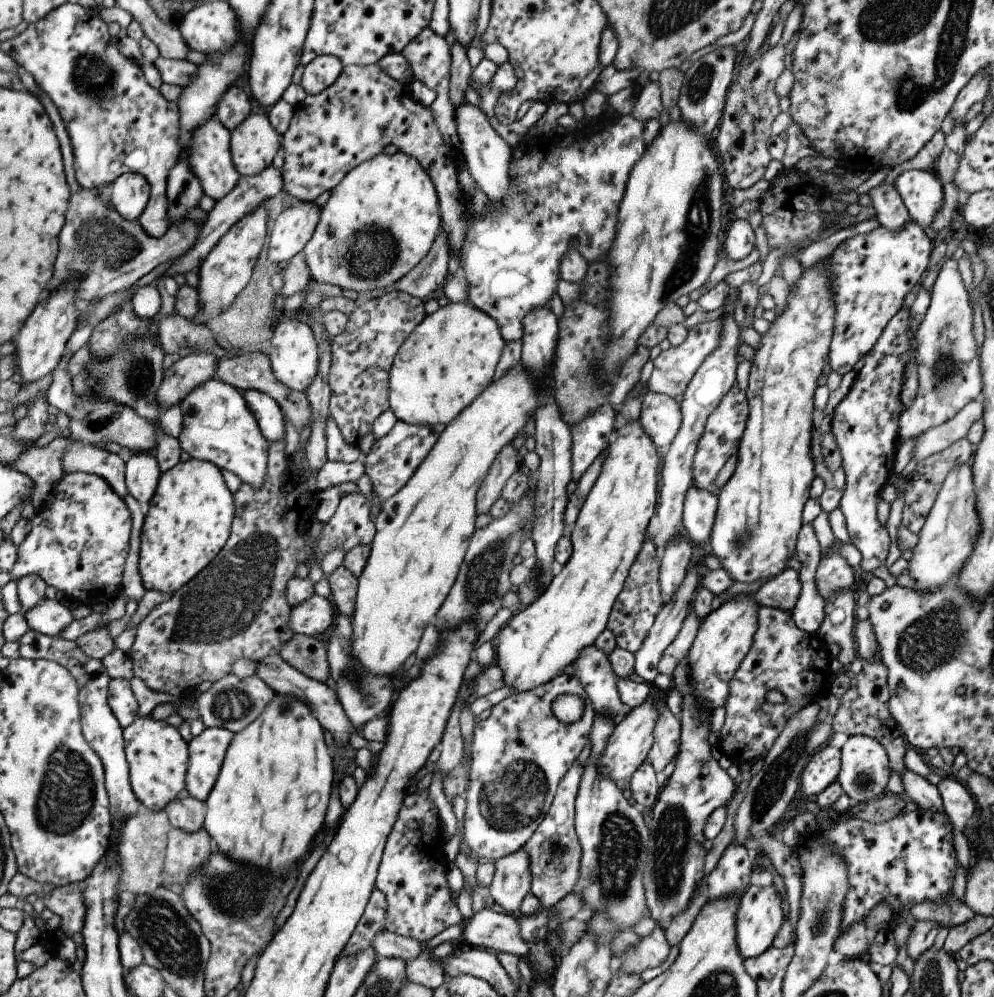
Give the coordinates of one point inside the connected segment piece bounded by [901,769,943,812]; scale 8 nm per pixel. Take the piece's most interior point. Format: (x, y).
(927, 796)

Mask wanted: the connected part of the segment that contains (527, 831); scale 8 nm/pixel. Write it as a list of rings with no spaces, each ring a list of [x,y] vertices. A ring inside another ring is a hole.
[[[564,673],[556,676],[551,682],[540,684],[534,690],[498,696],[498,700],[490,710],[490,716],[475,724],[473,732],[470,780],[464,795],[466,814],[463,828],[464,844],[472,856],[480,862],[495,863],[526,845],[548,812],[560,780],[564,779],[569,766],[579,758],[588,743],[594,718],[594,708],[590,701],[587,701],[584,688],[576,680],[576,676]],[[562,694],[574,694],[584,702],[584,714],[574,724],[563,724],[554,716],[552,702]]]

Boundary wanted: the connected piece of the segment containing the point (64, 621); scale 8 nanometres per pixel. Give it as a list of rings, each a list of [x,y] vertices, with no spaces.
[[[44,598],[38,606],[24,614],[29,629],[50,637],[59,637],[60,632],[72,624],[72,612],[57,599]]]

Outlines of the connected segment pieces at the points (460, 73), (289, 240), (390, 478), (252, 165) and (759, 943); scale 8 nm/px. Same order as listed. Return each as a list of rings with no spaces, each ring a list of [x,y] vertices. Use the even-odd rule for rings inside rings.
[[[458,42],[450,43],[450,53],[452,54],[452,64],[450,64],[450,83],[448,98],[454,108],[466,104],[465,91],[468,82],[473,74],[472,66],[467,58],[467,50],[460,46]]]
[[[302,201],[283,210],[268,236],[268,260],[283,266],[303,251],[318,225],[320,212],[314,202]]]
[[[397,421],[388,435],[374,442],[370,454],[366,456],[365,474],[370,478],[374,492],[378,494],[381,502],[389,500],[404,489],[408,480],[427,458],[426,454],[430,454],[432,446],[438,442],[445,428],[446,425],[410,425]]]
[[[251,114],[231,132],[230,151],[241,176],[254,176],[273,164],[281,135],[264,114]]]
[[[774,885],[765,888],[748,887],[740,898],[738,912],[736,912],[736,946],[738,946],[740,956],[746,960],[746,958],[756,958],[762,952],[766,952],[772,947],[773,940],[785,920],[782,898]]]

